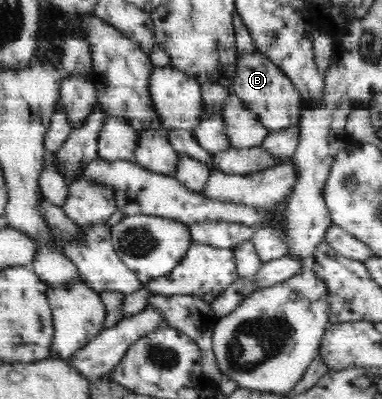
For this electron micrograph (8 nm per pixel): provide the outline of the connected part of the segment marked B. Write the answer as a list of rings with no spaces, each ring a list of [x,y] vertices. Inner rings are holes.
[[[257,47],[251,54],[238,53],[235,72],[237,75],[233,79],[233,94],[243,102],[245,109],[251,110],[259,118],[265,129],[269,132],[279,131],[300,123],[305,105],[302,96],[296,91],[292,81]]]

